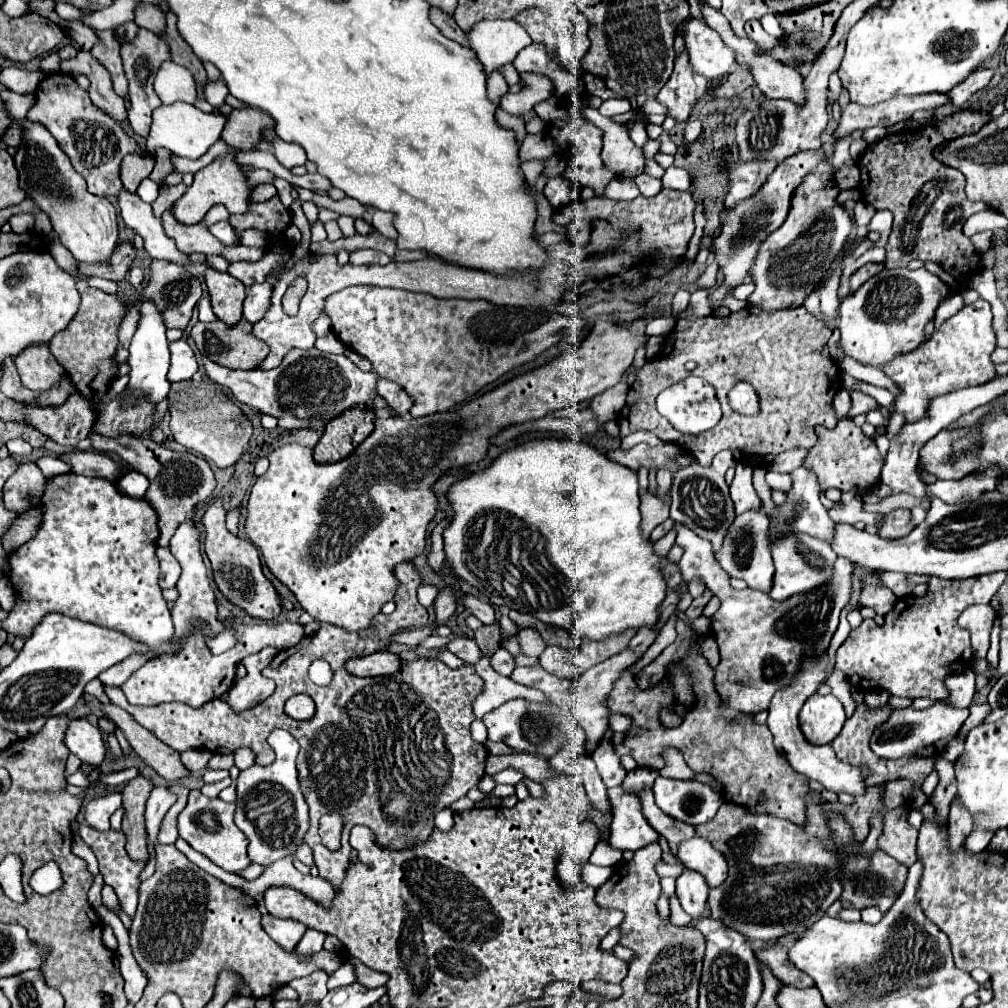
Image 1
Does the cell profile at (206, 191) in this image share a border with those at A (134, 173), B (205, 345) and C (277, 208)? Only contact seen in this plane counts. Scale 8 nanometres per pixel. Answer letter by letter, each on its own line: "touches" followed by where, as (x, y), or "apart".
A: apart
B: apart
C: touches (243, 212)

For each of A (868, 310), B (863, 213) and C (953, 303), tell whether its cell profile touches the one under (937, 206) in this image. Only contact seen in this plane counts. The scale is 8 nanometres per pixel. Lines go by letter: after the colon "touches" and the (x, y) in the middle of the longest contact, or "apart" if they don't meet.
A: touches (895, 268)
B: touches (869, 204)
C: apart

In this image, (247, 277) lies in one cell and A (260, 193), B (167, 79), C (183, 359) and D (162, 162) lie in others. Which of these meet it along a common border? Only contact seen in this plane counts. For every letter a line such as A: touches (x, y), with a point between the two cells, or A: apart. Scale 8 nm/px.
A: apart
B: apart
C: apart
D: apart

